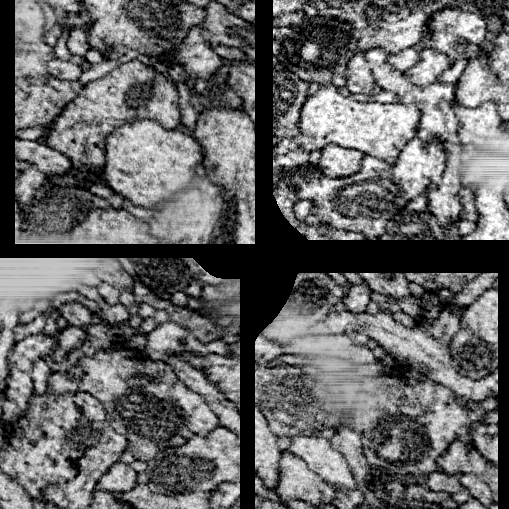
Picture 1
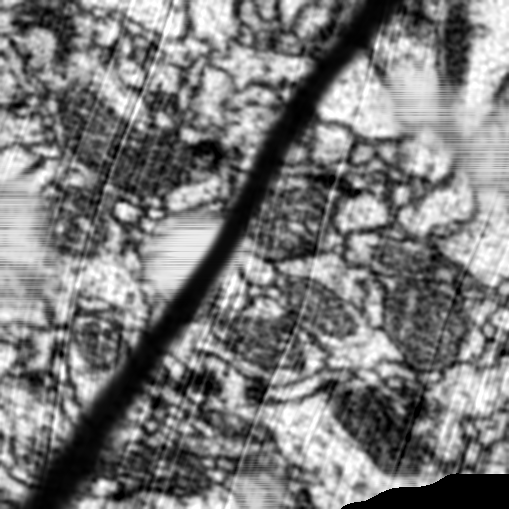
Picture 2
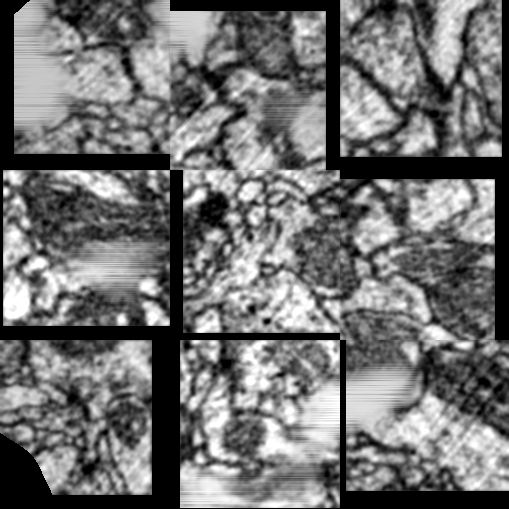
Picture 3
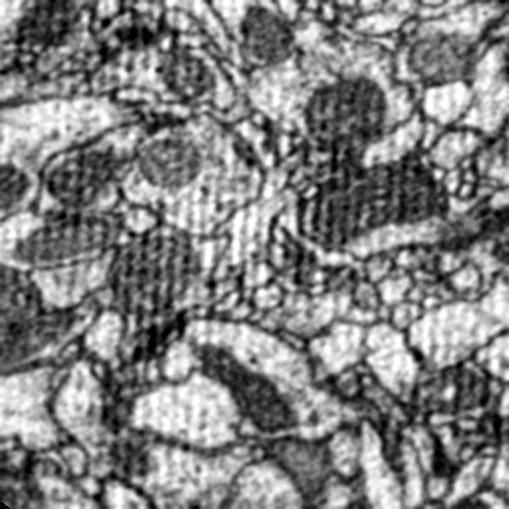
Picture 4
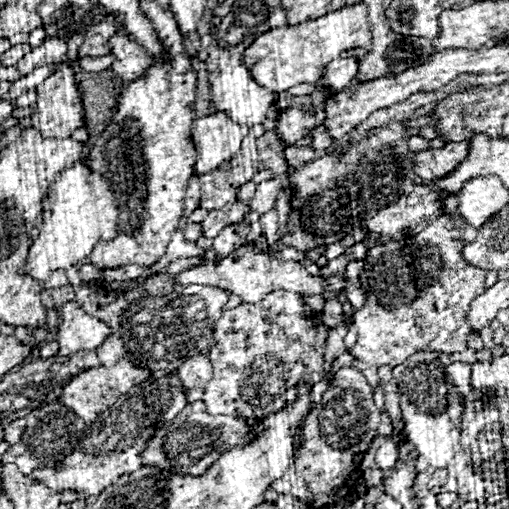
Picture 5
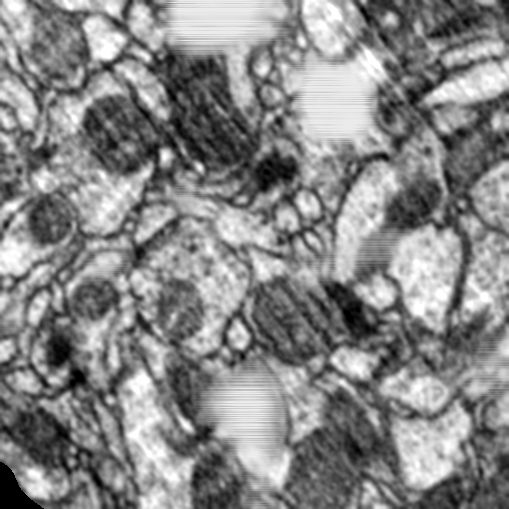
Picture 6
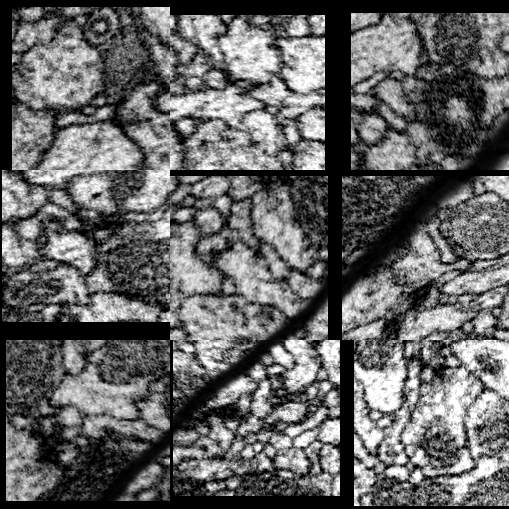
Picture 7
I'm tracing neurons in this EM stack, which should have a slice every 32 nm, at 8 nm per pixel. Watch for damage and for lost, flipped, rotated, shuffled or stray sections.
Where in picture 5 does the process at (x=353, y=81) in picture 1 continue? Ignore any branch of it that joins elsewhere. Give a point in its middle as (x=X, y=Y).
(x=339, y=73)

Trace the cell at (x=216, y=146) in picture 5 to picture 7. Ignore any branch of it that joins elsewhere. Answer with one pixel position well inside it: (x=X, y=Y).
(x=225, y=106)

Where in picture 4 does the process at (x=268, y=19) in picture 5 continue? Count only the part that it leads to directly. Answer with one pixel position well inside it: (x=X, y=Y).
(x=465, y=390)

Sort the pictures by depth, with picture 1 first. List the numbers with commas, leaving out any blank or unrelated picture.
1, 7, 2, 3, 6, 4, 5

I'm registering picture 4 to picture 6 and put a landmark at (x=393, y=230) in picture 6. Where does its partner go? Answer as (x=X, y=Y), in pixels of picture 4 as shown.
(x=237, y=380)

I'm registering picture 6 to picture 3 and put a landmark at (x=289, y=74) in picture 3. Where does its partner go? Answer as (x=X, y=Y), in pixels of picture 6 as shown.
(x=454, y=189)

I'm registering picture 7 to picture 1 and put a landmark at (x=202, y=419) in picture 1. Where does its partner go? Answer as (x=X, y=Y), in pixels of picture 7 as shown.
(x=161, y=418)

